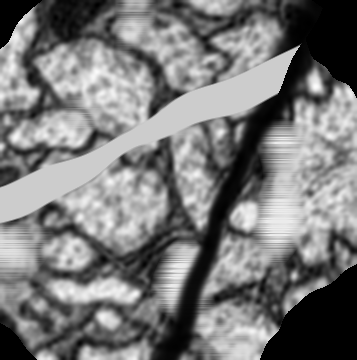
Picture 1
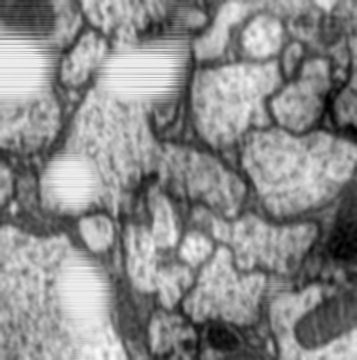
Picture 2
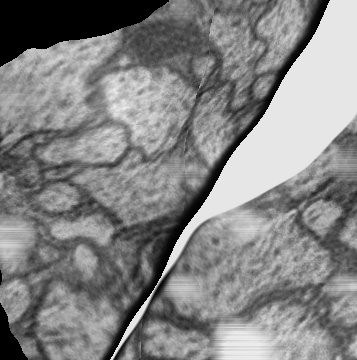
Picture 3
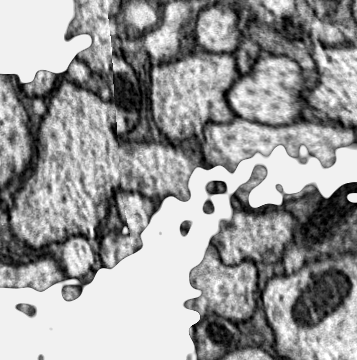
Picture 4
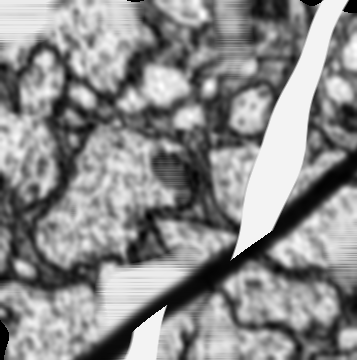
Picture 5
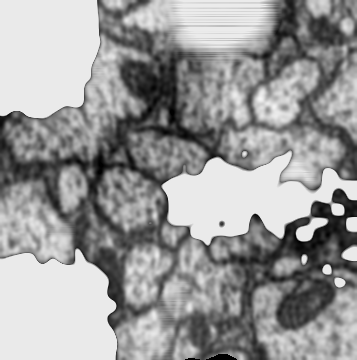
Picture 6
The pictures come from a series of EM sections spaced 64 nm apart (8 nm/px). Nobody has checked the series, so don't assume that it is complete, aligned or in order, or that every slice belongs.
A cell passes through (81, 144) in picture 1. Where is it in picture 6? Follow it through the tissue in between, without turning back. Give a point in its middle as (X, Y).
(278, 101)

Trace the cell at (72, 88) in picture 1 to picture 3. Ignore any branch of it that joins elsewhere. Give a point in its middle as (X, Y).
(162, 106)

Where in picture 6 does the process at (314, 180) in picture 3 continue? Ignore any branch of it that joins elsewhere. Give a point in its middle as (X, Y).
(136, 201)

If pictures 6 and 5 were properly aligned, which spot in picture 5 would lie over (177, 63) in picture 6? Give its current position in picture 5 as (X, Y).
(207, 150)

